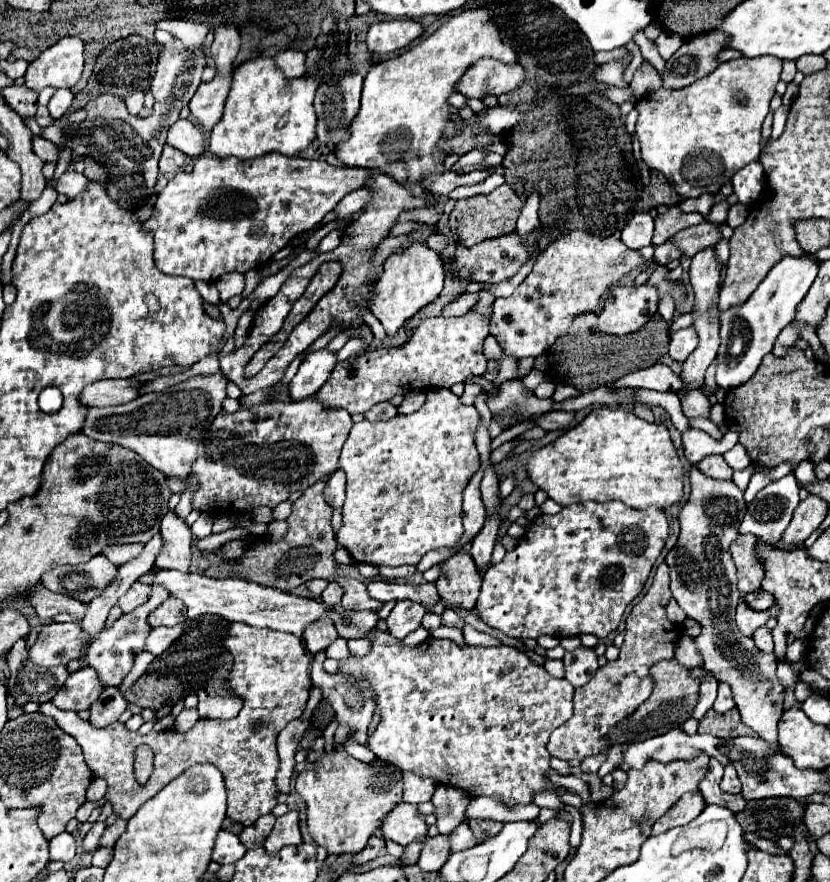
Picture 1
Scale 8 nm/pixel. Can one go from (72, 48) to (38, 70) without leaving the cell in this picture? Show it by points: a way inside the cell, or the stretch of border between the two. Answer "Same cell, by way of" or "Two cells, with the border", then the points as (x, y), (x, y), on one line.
Same cell, by way of (70, 48)

